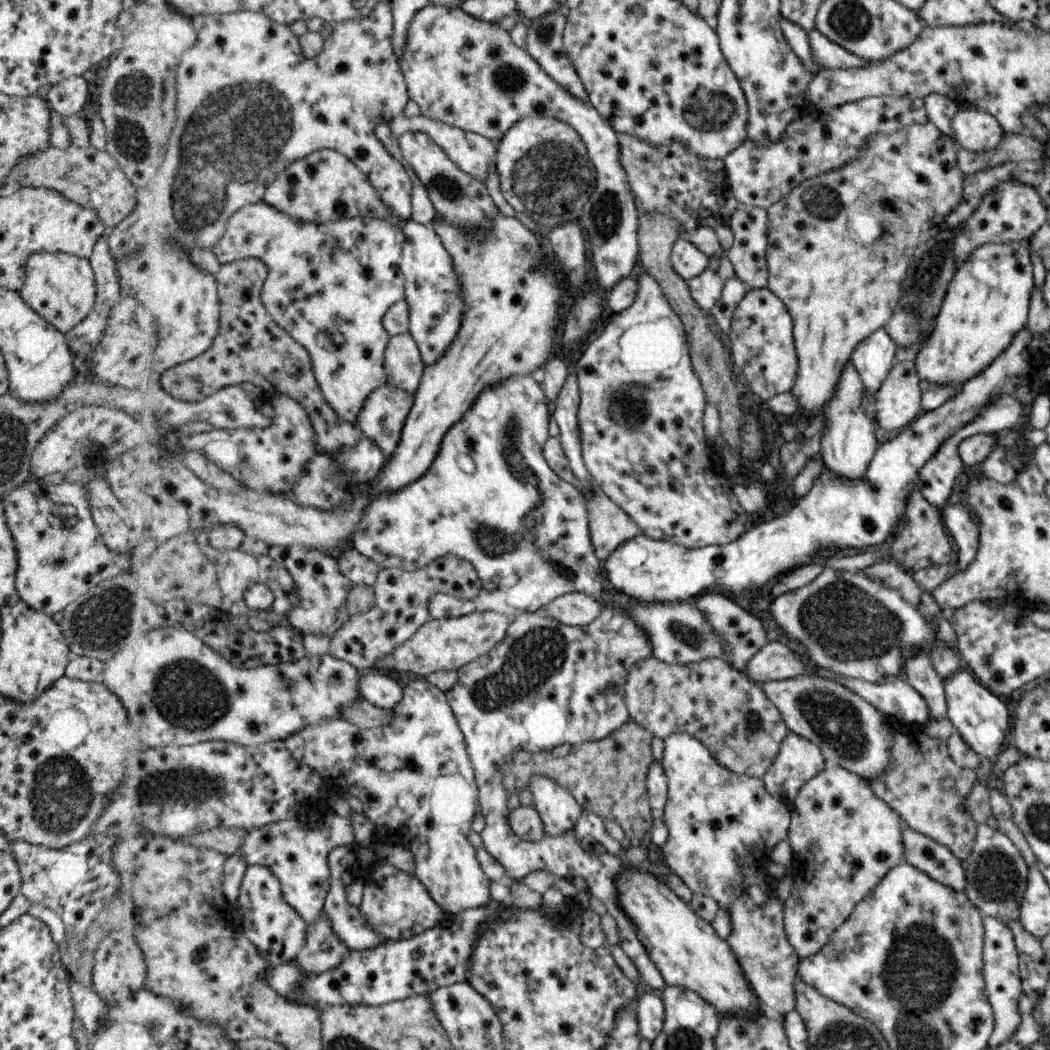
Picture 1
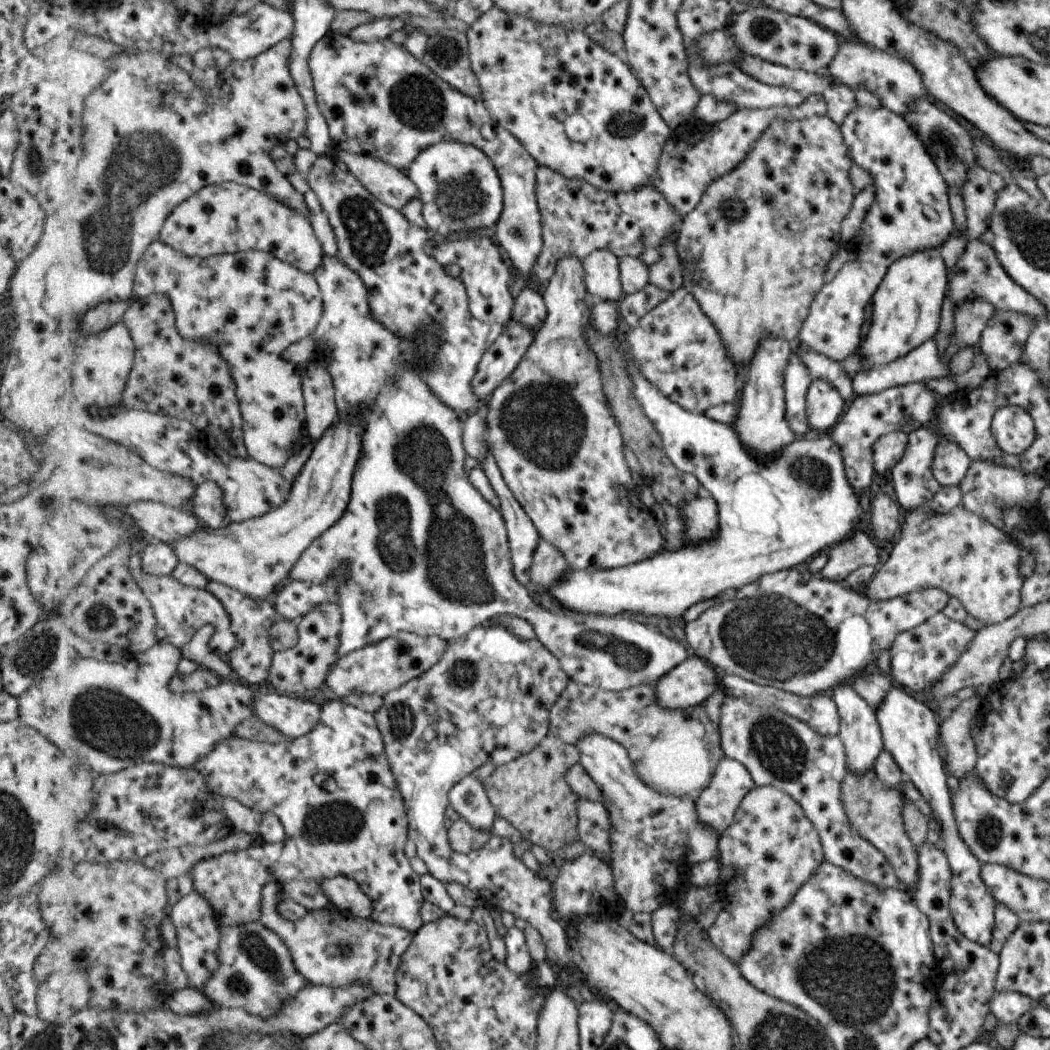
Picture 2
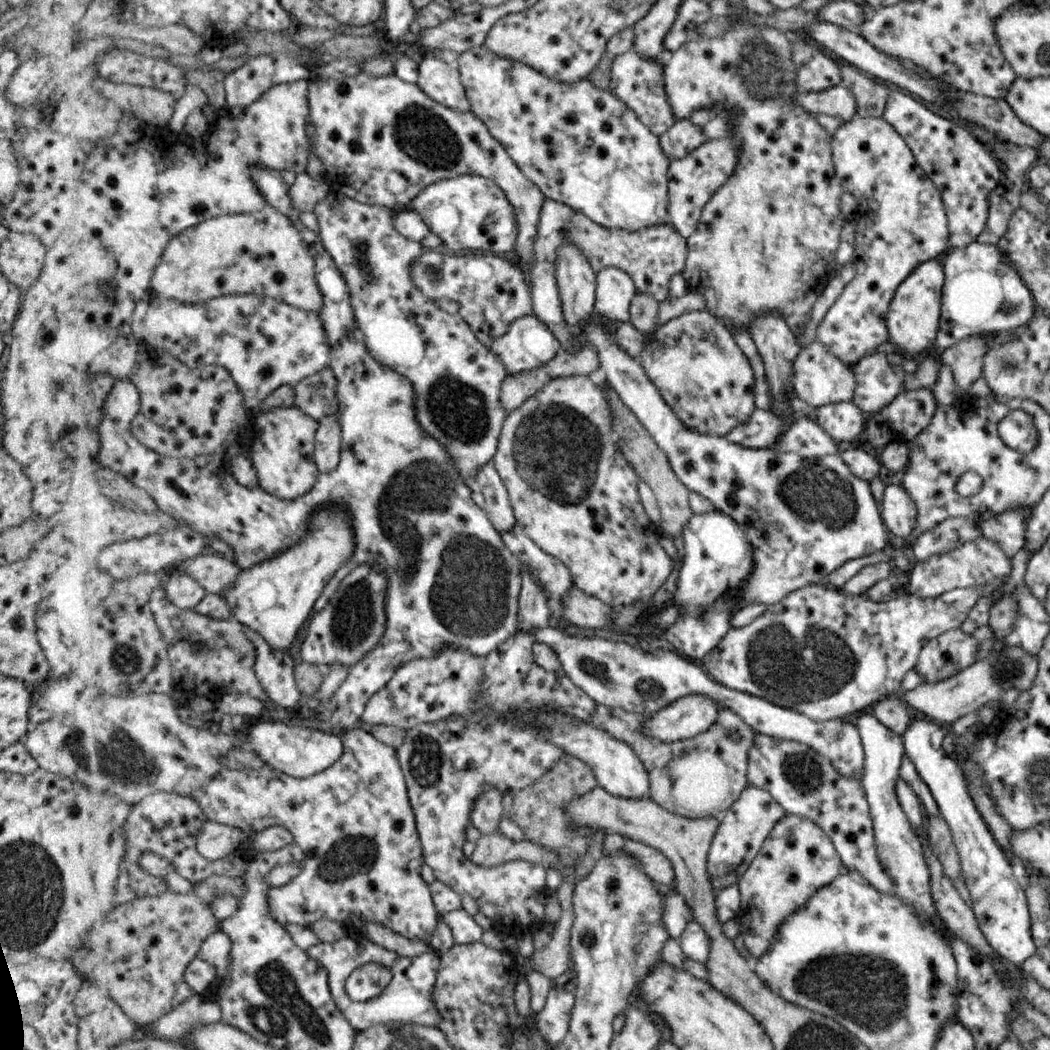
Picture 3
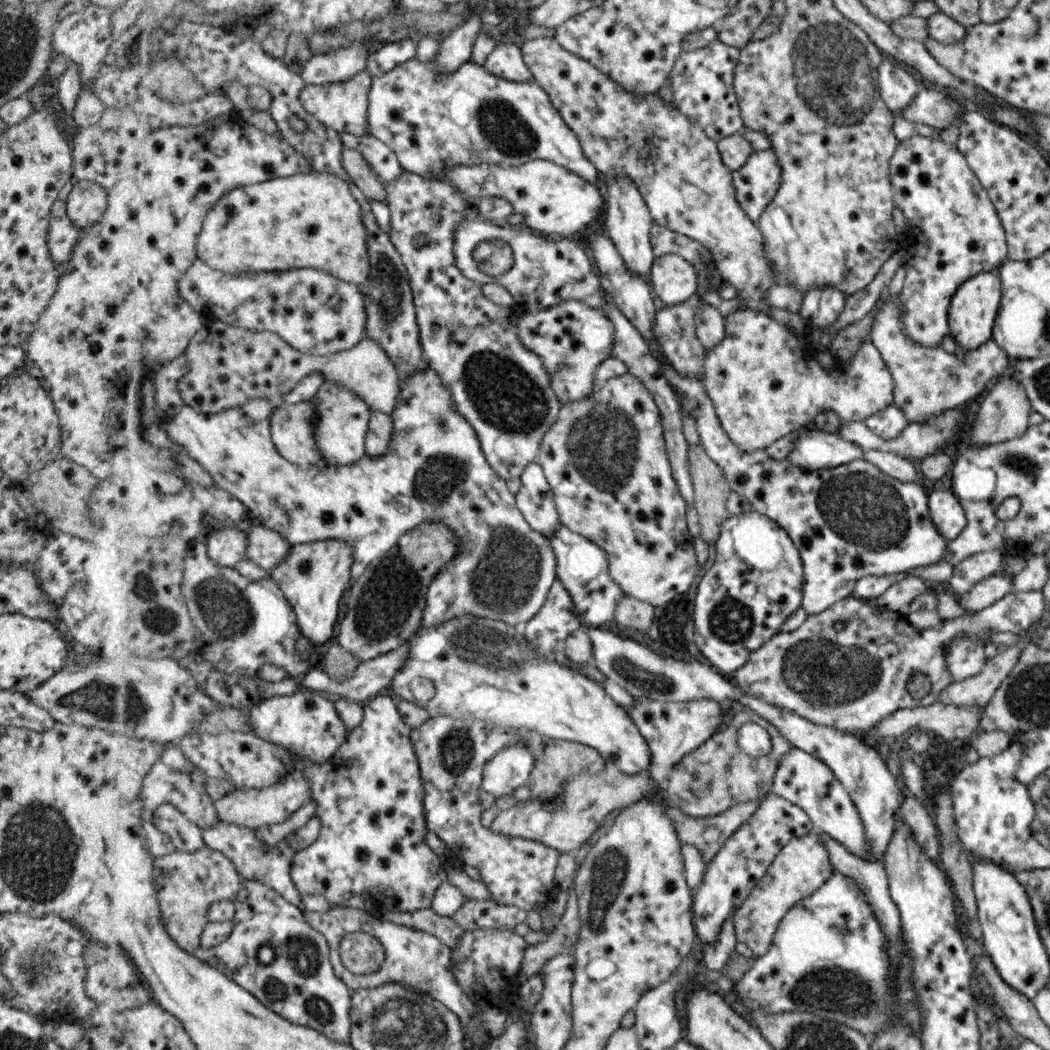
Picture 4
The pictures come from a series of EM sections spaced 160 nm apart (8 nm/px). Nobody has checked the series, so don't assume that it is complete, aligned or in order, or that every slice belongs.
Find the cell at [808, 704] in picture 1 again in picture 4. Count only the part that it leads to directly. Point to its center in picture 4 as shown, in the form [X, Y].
[802, 780]

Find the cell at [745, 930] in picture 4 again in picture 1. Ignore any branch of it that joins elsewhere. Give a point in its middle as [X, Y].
[844, 839]

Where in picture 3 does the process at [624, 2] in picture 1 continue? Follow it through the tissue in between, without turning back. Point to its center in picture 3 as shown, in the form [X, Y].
[581, 145]

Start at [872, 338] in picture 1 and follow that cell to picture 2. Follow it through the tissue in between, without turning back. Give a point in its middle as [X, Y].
[797, 379]

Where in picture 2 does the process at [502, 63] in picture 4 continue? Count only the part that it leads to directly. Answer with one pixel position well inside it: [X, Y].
[448, 54]

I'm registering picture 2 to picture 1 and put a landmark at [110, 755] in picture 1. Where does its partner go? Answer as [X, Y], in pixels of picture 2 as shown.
[44, 791]

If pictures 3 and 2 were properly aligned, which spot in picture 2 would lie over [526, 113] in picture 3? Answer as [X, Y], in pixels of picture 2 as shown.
[522, 86]

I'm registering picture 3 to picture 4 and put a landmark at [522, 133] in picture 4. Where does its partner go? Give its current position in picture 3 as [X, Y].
[451, 150]

